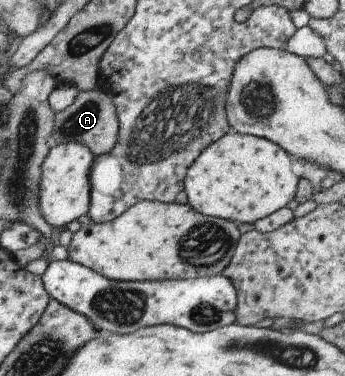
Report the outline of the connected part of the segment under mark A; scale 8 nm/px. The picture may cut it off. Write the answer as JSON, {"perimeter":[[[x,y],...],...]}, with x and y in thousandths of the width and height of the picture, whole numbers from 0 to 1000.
{"perimeter":[[[278,234],[264,242],[232,242],[220,271],[203,287],[162,298],[157,319],[157,346],[145,370],[157,383],[197,383],[200,378],[229,378],[252,383],[255,394],[284,418],[310,412],[336,394],[345,380],[348,322],[336,274],[325,258],[299,237]]]}

